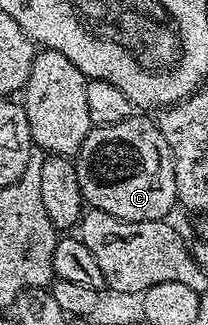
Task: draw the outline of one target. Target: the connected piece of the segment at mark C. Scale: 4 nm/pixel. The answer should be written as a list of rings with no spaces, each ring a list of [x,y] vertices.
[[[132,114],[130,119],[122,119],[116,123],[92,126],[73,156],[77,185],[81,185],[84,204],[90,205],[96,211],[109,213],[115,219],[130,223],[166,220],[167,214],[177,207],[173,157],[169,153],[169,145],[165,145],[165,137],[161,137],[156,120],[142,119],[139,115],[142,114]]]

